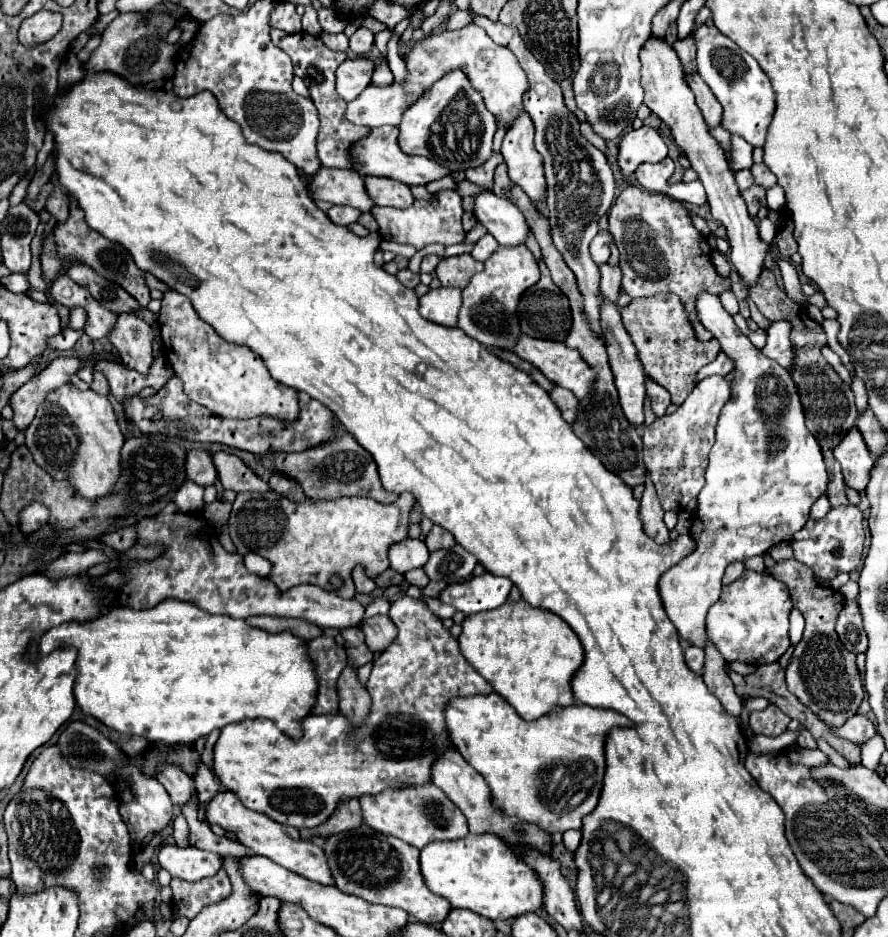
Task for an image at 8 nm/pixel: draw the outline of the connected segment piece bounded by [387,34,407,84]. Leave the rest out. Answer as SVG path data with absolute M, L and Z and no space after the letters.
M393 34L393 38L389 40L389 46L387 46L387 60L389 60L389 68L395 76L395 82L403 82L405 76L407 76L407 68L405 68L405 60L399 56L397 52L397 42L399 42L399 36Z

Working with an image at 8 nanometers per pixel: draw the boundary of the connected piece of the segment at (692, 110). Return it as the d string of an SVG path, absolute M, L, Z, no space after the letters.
M651 38L645 42L641 50L641 82L645 90L645 106L659 116L669 128L677 142L677 146L683 150L695 172L699 174L699 180L703 182L707 190L707 200L711 208L711 216L721 222L727 228L727 240L731 244L731 264L737 268L745 284L753 284L763 268L763 260L767 256L767 244L759 238L759 230L753 222L753 218L747 214L747 206L735 186L735 174L729 168L729 162L721 150L721 146L715 142L715 138L709 134L707 124L703 122L701 110L695 104L695 96L691 94L691 88L685 82L683 66L671 46L665 44L665 40Z

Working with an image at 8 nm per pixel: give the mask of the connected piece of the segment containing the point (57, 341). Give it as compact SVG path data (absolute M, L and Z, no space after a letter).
M67 328L59 336L55 336L55 338L49 340L49 348L53 348L53 350L71 350L75 346L75 342L79 340L81 334L83 334L83 330L75 332L75 330Z

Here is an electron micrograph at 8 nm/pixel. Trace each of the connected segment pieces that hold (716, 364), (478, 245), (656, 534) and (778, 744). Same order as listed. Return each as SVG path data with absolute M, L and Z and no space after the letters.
M719 352L717 358L711 364L707 364L703 370L699 370L699 380L705 378L705 376L711 376L711 374L723 374L723 376L727 376L733 370L733 366L735 366L733 360L725 352Z
M485 234L485 236L481 236L481 238L475 242L471 256L473 256L475 260L479 260L479 262L485 262L485 260L489 258L489 254L491 254L493 250L497 250L497 246L499 246L499 244L495 242L495 238L493 238L491 234Z
M645 472L645 492L643 492L643 498L641 498L641 520L645 524L645 532L657 544L669 542L669 530L663 522L663 514L665 514L665 510L659 504L655 486L651 482L651 474Z
M800 725L795 731L786 730L783 734L776 738L755 735L750 740L749 750L756 754L767 754L781 751L784 748L788 748L792 743L796 743L797 734L804 729L806 729L805 726Z

